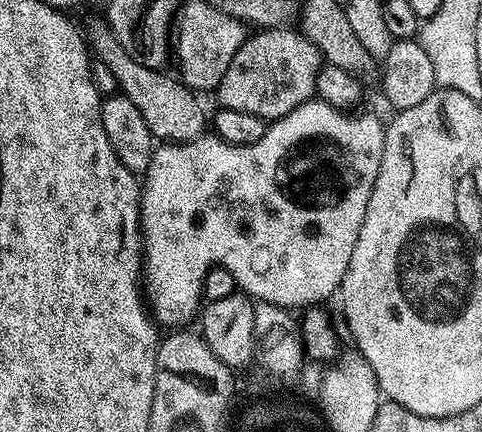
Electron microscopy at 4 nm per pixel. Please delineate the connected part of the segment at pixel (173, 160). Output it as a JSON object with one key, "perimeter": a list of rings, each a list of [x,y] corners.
{"perimeter":[[[311,98],[305,100],[300,106],[296,106],[296,110],[292,110],[287,116],[281,116],[279,120],[273,121],[273,123],[267,127],[265,134],[260,138],[260,142],[252,142],[251,144],[230,144],[226,140],[222,140],[216,134],[203,134],[198,139],[190,140],[186,143],[166,142],[161,146],[155,147],[148,170],[144,173],[144,179],[140,184],[140,231],[144,241],[144,296],[152,305],[152,310],[160,310],[160,312],[172,314],[176,306],[174,306],[174,304],[168,304],[168,296],[178,294],[178,292],[174,292],[174,288],[182,288],[182,316],[184,316],[184,314],[192,308],[192,304],[200,304],[203,301],[202,283],[206,275],[210,272],[210,269],[215,266],[228,270],[232,274],[235,285],[255,301],[263,304],[275,304],[287,310],[306,310],[311,306],[321,305],[323,303],[321,300],[328,299],[333,292],[335,295],[335,293],[341,289],[342,279],[348,270],[348,261],[352,258],[352,249],[356,246],[356,238],[360,238],[360,226],[364,226],[364,210],[368,210],[368,198],[372,198],[372,186],[376,186],[376,174],[380,174],[380,162],[384,154],[384,138],[386,137],[383,121],[378,121],[376,117],[346,115],[350,114],[347,114],[343,109],[334,107],[333,104],[327,104],[326,101],[321,98]]]}

